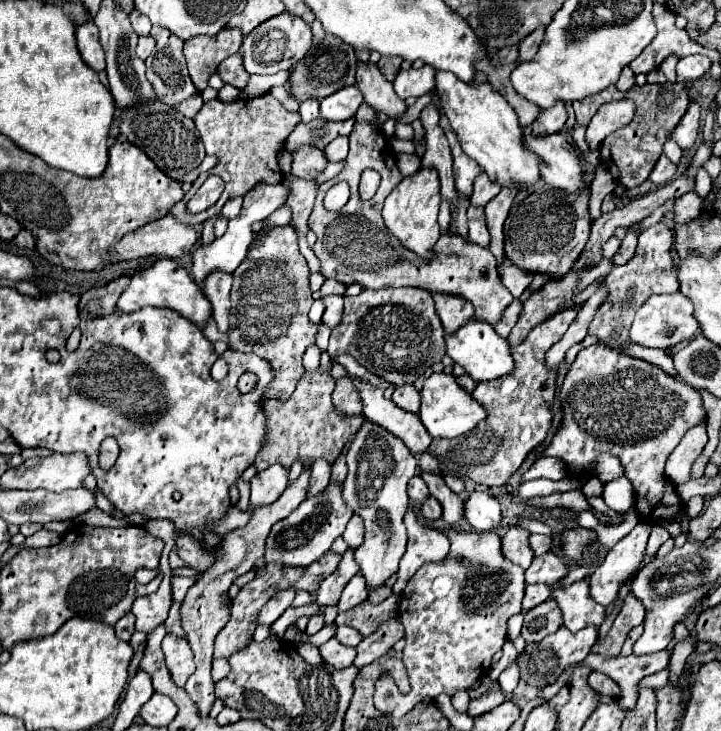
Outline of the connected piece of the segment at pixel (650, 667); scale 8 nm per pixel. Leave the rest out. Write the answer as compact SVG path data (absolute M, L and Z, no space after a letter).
M663 649L659 653L651 655L617 655L617 657L601 657L597 653L589 653L585 657L585 665L589 665L593 671L601 671L609 675L619 687L621 687L621 697L619 703L623 709L633 709L637 703L637 683L645 675L653 675L661 669L669 667L669 649Z

